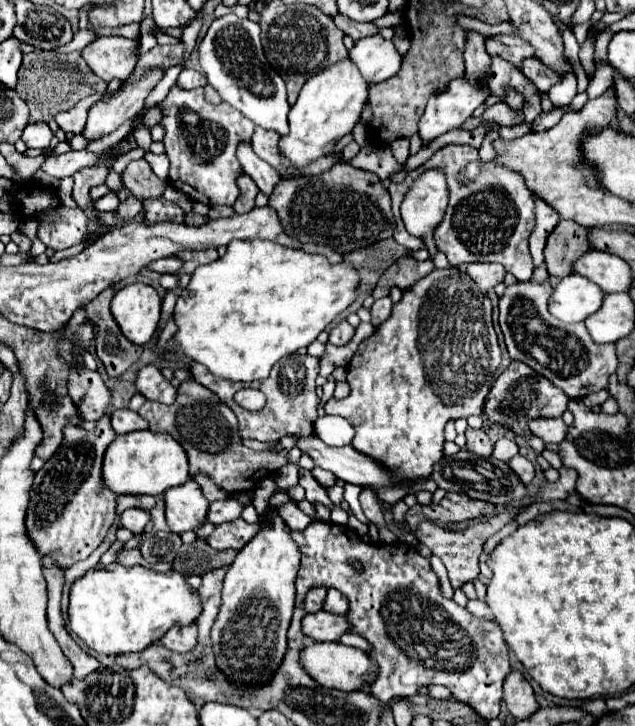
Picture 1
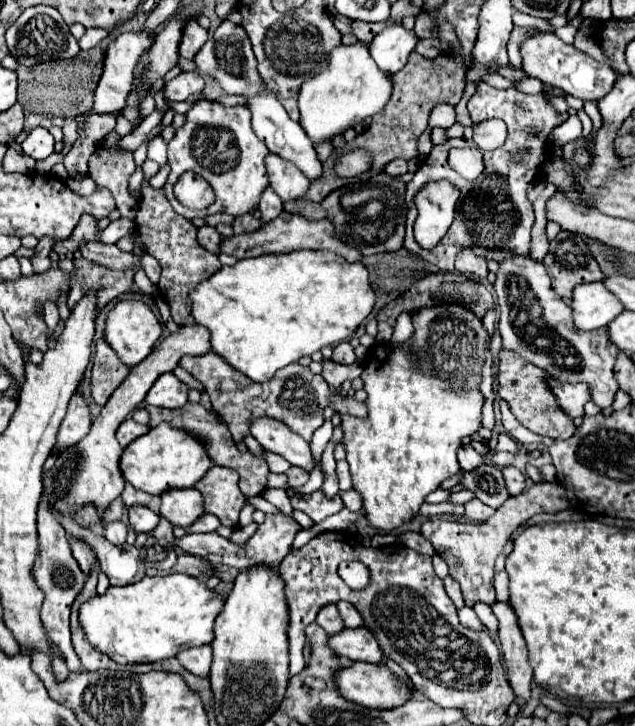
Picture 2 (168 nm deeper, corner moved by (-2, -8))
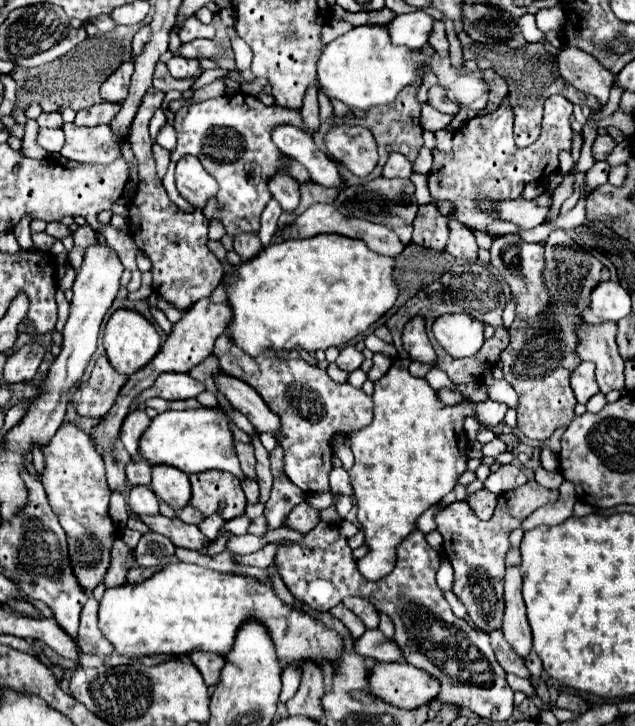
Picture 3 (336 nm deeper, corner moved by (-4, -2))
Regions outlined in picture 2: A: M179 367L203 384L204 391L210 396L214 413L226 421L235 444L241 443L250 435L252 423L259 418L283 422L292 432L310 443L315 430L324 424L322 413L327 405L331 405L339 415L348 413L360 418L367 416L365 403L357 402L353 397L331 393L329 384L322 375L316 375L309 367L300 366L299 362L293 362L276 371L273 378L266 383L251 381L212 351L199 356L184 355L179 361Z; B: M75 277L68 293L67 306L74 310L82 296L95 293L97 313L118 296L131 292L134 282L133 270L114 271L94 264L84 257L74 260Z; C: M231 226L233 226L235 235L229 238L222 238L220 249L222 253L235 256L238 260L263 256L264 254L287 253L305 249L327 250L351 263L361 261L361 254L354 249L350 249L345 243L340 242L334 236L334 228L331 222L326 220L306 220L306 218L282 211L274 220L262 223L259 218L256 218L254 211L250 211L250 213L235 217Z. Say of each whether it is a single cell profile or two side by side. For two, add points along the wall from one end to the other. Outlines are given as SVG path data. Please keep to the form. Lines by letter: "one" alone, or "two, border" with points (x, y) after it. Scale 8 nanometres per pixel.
A: one
B: one
C: two, border (262, 224), (256, 229), (235, 235)

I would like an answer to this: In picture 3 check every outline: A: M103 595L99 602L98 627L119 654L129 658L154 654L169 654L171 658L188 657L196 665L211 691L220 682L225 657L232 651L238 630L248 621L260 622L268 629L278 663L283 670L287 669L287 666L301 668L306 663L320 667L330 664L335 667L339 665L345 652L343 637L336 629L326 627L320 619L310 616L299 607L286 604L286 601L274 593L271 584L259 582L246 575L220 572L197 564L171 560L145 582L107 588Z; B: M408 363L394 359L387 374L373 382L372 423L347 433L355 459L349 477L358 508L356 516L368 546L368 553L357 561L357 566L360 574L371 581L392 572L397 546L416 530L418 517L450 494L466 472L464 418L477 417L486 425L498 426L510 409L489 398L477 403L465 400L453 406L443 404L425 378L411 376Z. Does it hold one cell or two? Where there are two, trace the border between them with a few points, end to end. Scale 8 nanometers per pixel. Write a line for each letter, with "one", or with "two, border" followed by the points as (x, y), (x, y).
A: two, border (188, 656), (192, 651), (203, 650), (219, 653), (224, 657)
B: one

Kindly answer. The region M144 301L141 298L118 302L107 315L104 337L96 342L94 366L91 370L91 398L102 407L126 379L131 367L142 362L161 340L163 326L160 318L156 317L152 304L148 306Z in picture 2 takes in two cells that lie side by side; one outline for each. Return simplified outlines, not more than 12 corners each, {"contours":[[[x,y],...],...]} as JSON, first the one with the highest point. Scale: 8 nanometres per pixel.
{"contours":[[[141,298],[118,302],[106,342],[128,367],[157,346],[163,326]],[[97,341],[91,398],[103,407],[131,367]]]}

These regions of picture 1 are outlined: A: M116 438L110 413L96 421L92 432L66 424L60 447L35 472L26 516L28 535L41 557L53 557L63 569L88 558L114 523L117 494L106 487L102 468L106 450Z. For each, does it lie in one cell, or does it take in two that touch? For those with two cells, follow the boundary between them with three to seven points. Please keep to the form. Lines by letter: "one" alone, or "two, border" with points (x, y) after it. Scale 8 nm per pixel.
A: one

